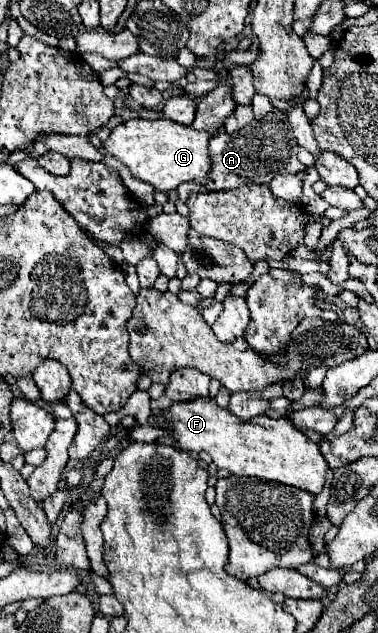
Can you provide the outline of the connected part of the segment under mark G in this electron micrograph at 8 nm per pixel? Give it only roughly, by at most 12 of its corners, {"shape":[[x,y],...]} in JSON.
{"shape":[[129,118],[103,150],[157,192],[205,184],[209,132]]}

